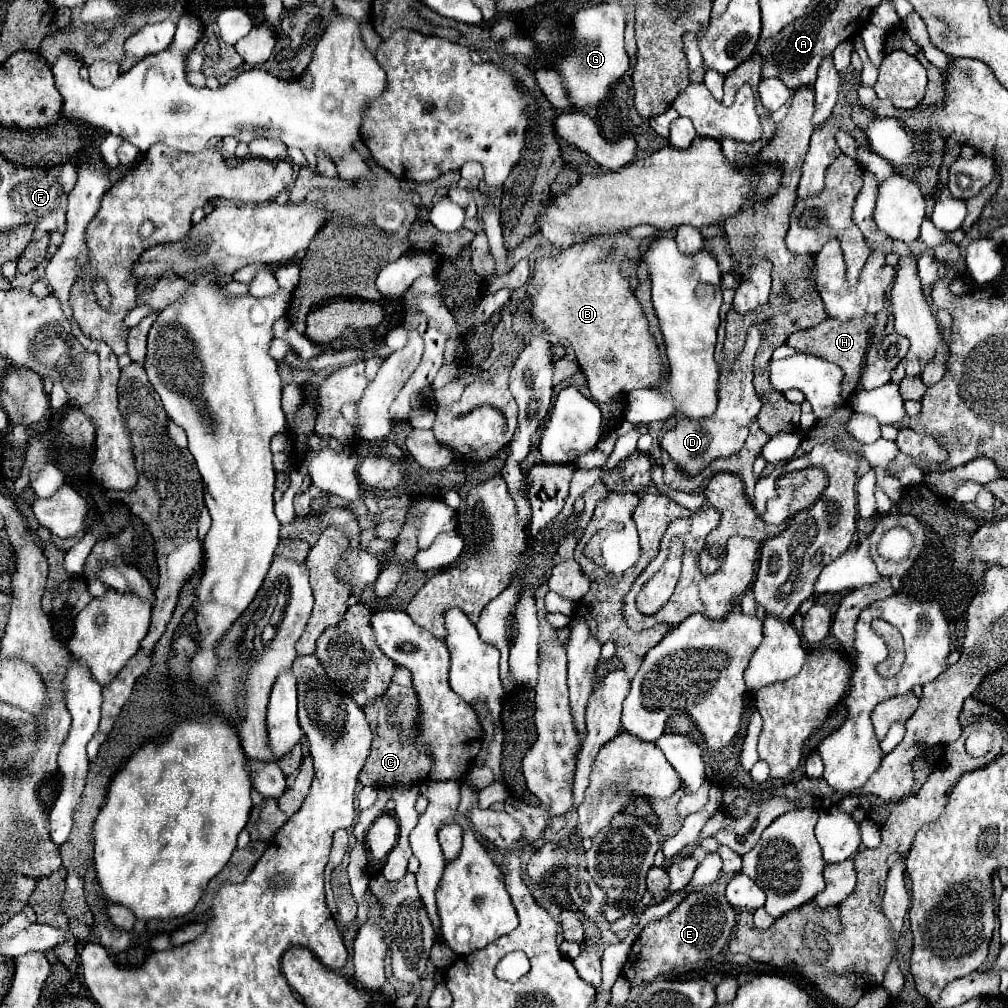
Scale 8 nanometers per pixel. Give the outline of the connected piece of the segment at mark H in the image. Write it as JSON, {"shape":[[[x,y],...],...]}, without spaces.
{"shape":[[[863,316],[863,318],[853,318],[851,322],[839,322],[837,318],[827,318],[821,324],[807,328],[807,330],[799,330],[795,334],[791,334],[787,338],[787,346],[795,348],[797,352],[811,352],[819,358],[825,358],[833,364],[837,364],[845,376],[843,376],[843,390],[841,390],[841,398],[847,400],[851,396],[851,392],[857,388],[859,376],[861,376],[861,368],[863,368],[863,356],[867,352],[869,346],[869,332],[875,324],[875,316]]]}

